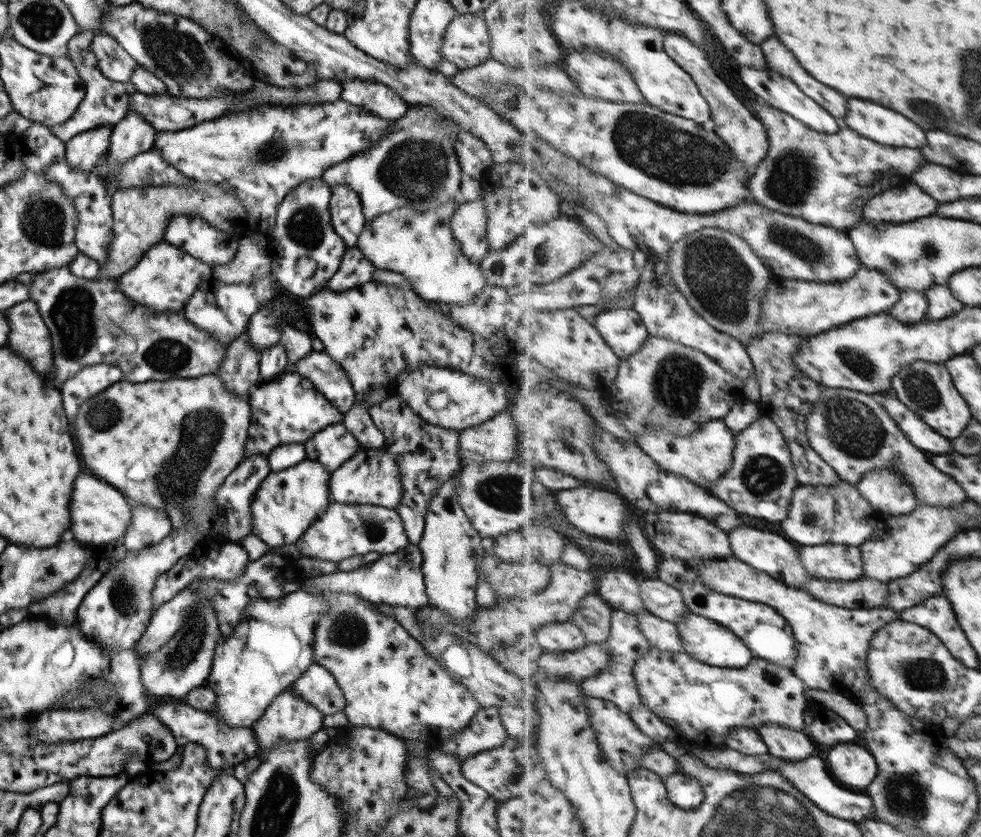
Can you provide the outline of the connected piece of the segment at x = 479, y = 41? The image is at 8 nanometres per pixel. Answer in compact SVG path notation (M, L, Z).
M456 14L447 25L440 48L442 58L455 64L458 69L469 68L489 58L489 33L480 14Z

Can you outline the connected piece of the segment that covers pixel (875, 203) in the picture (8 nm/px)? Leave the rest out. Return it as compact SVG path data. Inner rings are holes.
M917 184L895 188L867 202L864 220L868 222L900 223L913 222L925 216L937 215L941 202L923 192Z

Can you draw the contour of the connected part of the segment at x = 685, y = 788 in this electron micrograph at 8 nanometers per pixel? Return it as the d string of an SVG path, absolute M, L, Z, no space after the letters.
M677 772L668 776L664 782L669 800L679 808L697 808L707 798L699 780L692 776Z

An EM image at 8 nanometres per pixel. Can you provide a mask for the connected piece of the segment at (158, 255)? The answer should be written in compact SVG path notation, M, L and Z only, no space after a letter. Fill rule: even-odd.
M164 240L148 248L130 270L115 281L121 294L157 312L178 312L200 282L212 277L212 268Z

